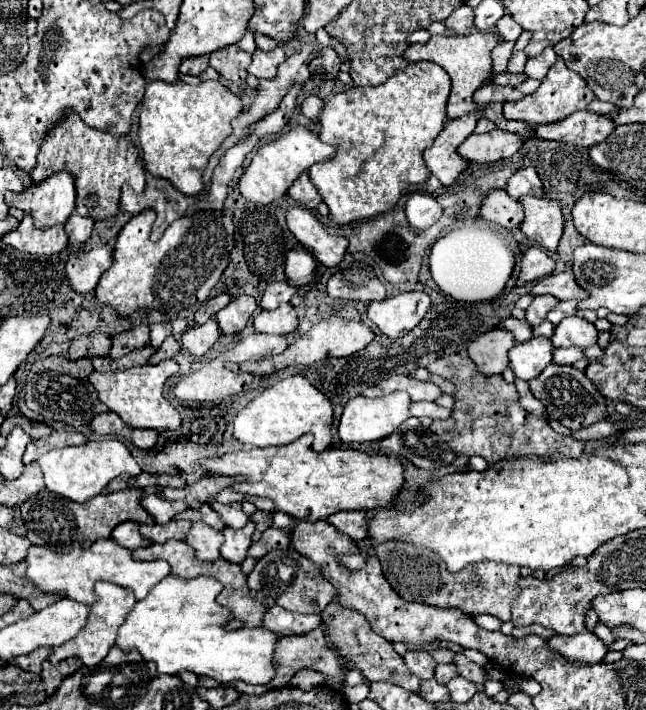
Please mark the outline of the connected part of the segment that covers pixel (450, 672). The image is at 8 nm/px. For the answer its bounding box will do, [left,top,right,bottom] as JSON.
[436,665,458,685]

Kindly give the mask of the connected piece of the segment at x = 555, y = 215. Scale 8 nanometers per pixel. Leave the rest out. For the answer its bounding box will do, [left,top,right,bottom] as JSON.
[520,195,564,251]

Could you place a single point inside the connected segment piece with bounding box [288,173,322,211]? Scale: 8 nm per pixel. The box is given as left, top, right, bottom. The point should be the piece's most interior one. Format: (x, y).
(303, 191)

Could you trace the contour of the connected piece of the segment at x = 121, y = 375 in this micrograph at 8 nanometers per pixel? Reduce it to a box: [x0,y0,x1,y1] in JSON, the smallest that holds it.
[90,359,182,431]

